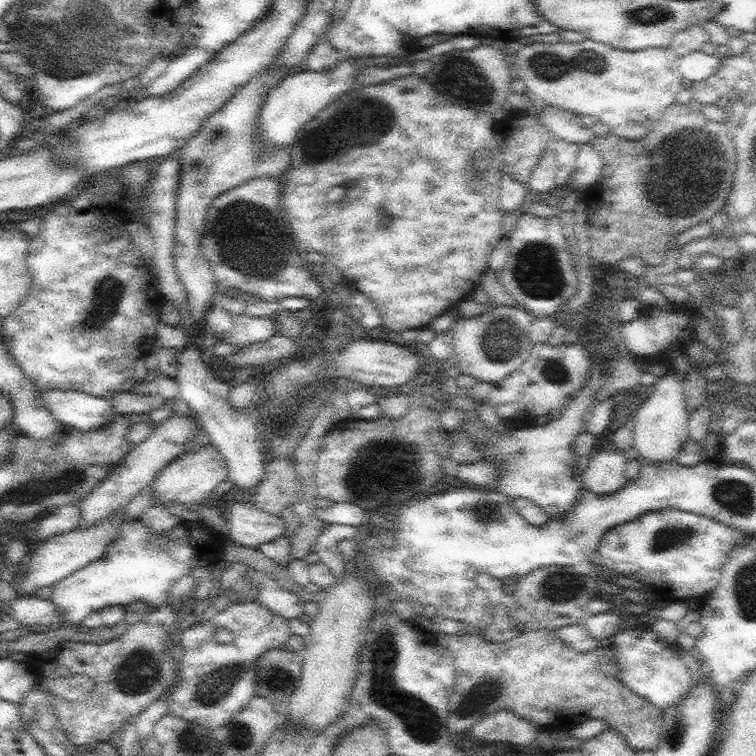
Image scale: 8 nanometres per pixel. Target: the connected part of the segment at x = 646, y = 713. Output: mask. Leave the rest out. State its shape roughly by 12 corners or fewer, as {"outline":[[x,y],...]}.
{"outline":[[541,628],[447,635],[454,738],[500,711],[570,731],[598,718],[655,750],[662,711]]}

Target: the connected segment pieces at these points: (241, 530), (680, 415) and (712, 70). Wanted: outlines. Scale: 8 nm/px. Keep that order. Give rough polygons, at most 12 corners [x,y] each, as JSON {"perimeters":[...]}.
{"perimeters":[[[250,502],[225,512],[232,542],[258,547],[285,534],[284,521]],[[672,368],[634,418],[649,463],[675,459],[690,438],[683,374]],[[700,49],[679,60],[687,84],[716,74],[723,55]]]}

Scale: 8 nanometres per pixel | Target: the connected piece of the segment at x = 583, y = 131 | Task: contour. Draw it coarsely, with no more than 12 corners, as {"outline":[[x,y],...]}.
{"outline":[[547,104],[538,117],[556,139],[584,144],[595,137],[580,115]]}

